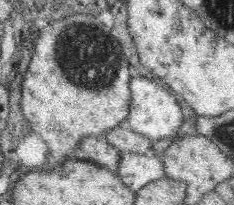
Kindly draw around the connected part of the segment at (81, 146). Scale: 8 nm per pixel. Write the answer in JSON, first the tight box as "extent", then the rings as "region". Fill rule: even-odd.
{"extent":[74,136,121,172],"region":[[[104,136],[83,137],[78,141],[78,149],[74,156],[87,160],[117,172],[121,161],[120,150],[111,145]]]}

